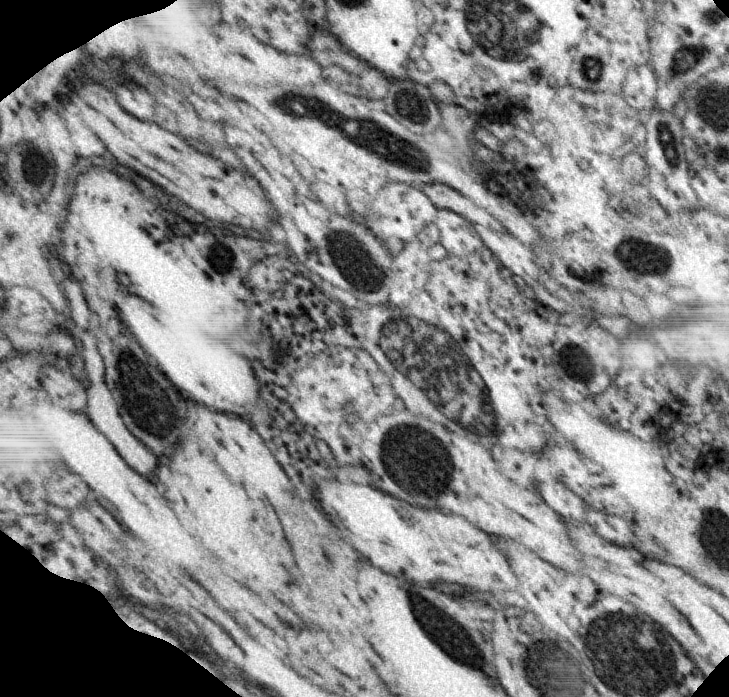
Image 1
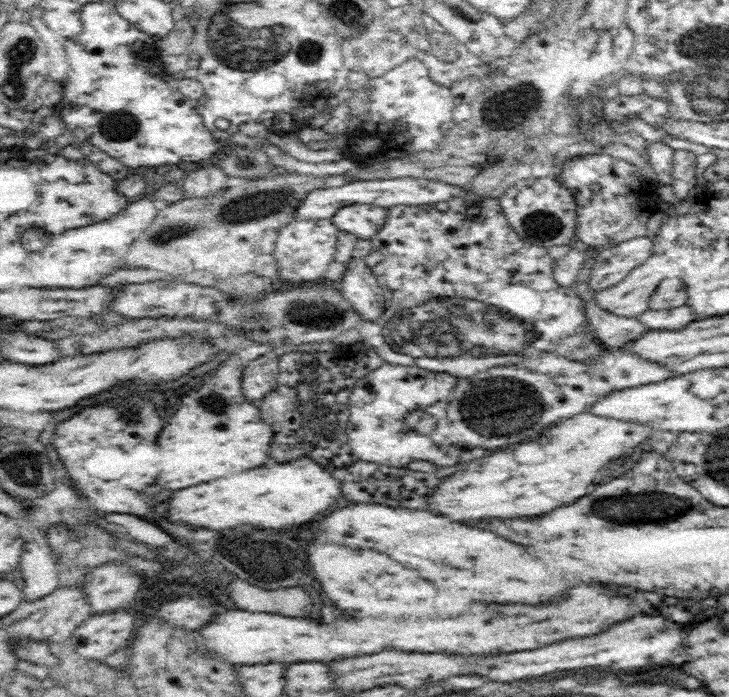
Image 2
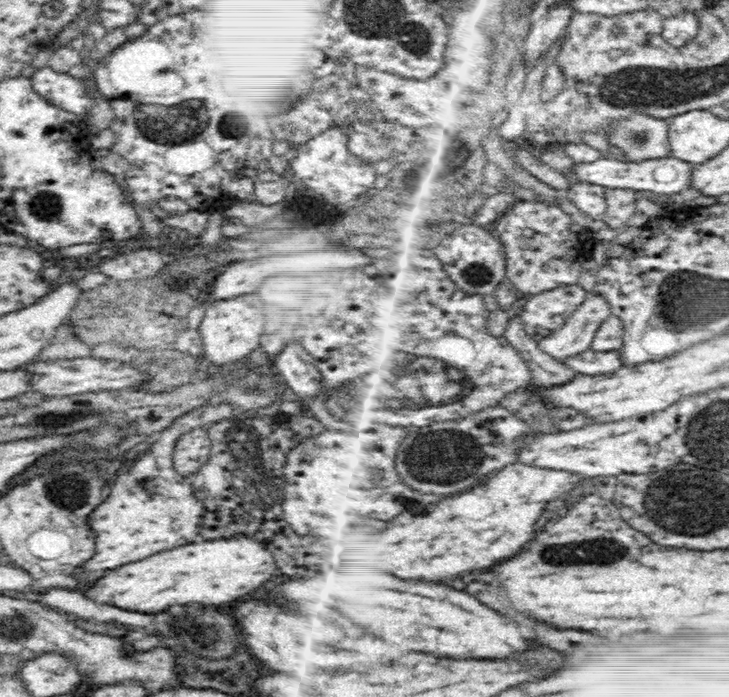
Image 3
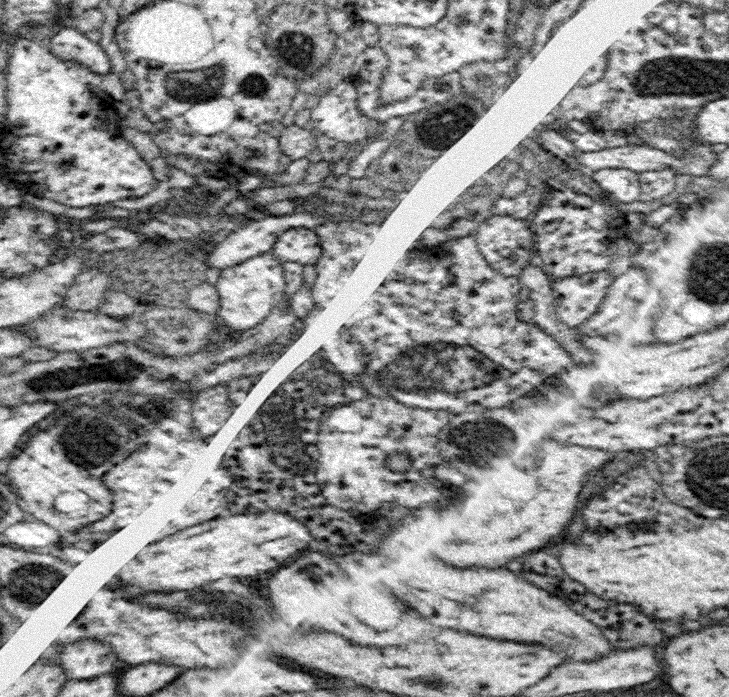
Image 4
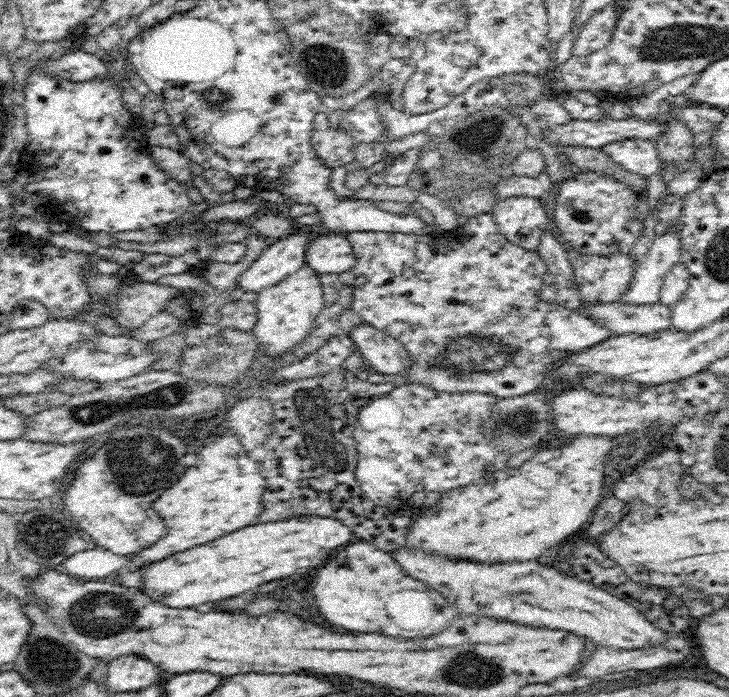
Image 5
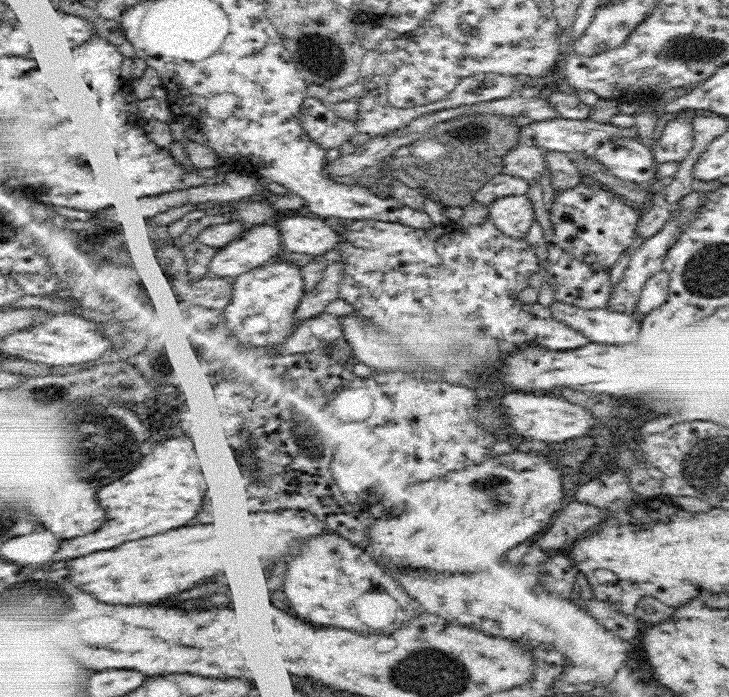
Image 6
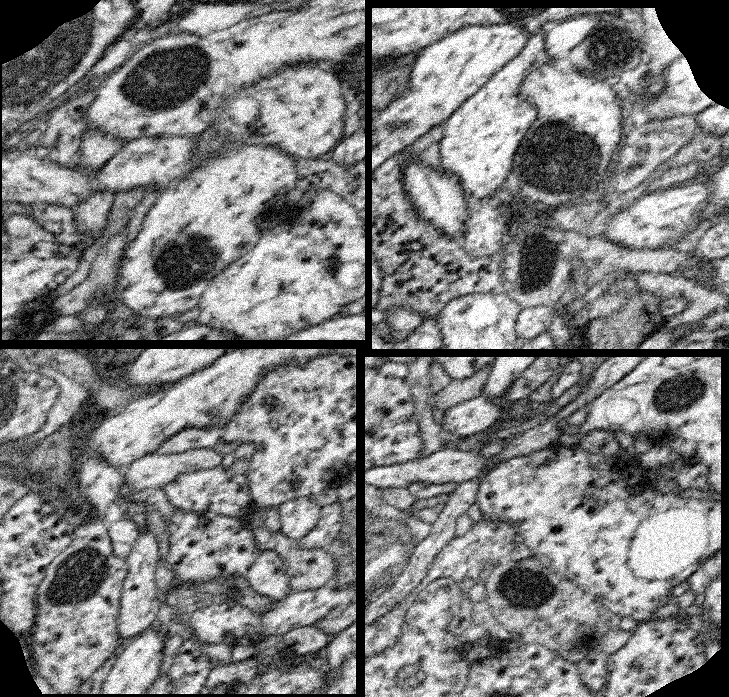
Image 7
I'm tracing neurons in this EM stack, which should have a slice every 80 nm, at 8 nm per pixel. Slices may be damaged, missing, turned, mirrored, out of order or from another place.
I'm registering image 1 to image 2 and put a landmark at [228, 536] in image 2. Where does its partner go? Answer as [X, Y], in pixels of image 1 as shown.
[135, 361]

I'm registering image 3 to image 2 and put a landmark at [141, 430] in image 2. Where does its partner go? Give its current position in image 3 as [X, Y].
[77, 509]

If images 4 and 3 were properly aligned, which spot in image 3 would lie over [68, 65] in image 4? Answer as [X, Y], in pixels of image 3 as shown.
[45, 101]

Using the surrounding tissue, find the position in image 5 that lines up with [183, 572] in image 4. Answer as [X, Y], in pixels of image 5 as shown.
[227, 575]

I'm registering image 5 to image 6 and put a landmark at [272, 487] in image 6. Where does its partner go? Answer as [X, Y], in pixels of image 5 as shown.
[294, 498]

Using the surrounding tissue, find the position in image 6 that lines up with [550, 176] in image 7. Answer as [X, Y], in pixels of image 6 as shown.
[116, 429]

